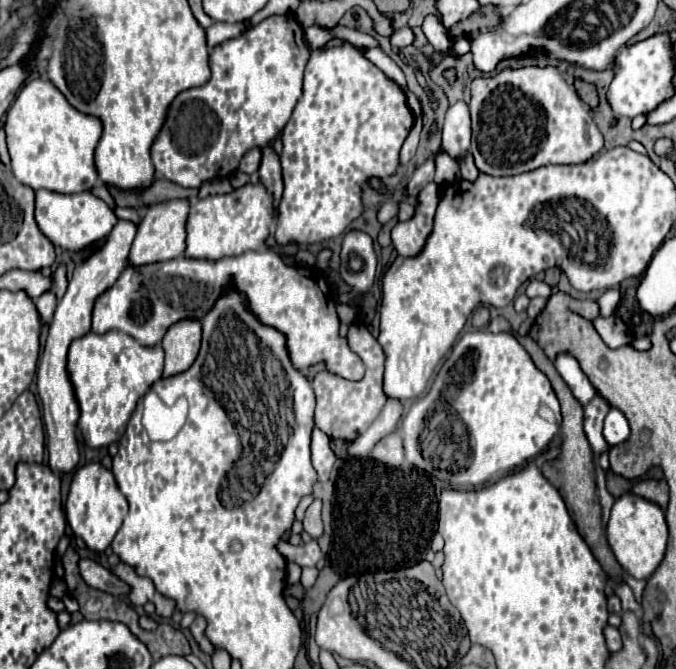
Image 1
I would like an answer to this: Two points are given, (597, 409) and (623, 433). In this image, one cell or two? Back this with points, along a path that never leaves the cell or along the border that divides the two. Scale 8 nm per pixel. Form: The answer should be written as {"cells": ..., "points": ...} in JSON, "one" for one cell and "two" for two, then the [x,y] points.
{"cells":"two","points":[[610,447],[603,436],[602,429],[605,418],[612,407]]}

